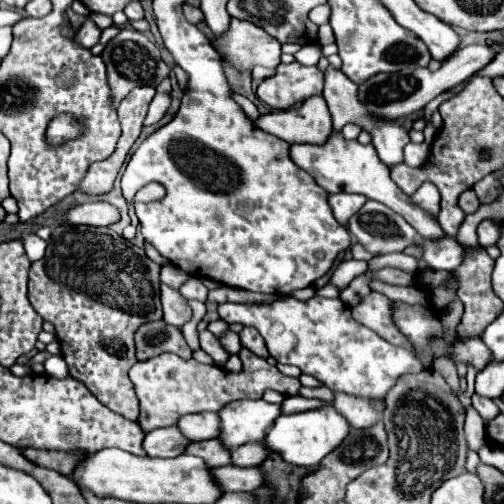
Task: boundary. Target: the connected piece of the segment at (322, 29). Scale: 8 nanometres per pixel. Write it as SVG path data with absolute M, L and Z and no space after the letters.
M329 23L322 24L318 27L317 40L322 46L335 42L333 30Z

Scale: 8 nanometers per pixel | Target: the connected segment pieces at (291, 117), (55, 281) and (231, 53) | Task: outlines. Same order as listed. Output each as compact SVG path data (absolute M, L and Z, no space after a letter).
M315 95L299 107L261 115L255 125L287 143L323 145L331 133L331 113L323 97Z
M57 225L51 233L51 239L49 239L49 245L47 245L47 251L45 251L45 257L35 261L29 269L29 301L31 305L35 307L35 311L49 323L55 325L55 333L57 333L57 341L61 343L61 355L63 359L67 361L69 365L69 375L81 383L87 385L87 389L105 405L105 407L111 407L111 411L123 415L125 419L129 421L137 421L139 419L139 403L137 403L137 395L135 395L135 387L129 379L129 369L137 363L137 357L135 357L135 341L133 341L133 335L137 331L137 327L141 323L147 323L147 321L157 321L163 317L163 309L159 305L159 265L153 263L147 255L145 255L145 249L143 245L141 247L121 247L123 243L123 237L117 235L115 231L109 231L109 229L95 229L95 231L87 231L87 229L79 229L79 225Z
M231 19L229 29L215 37L213 47L237 71L251 71L257 65L275 69L281 63L281 43L247 19Z

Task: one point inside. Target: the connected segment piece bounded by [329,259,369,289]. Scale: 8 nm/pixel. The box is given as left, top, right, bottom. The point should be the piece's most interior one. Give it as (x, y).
(349, 269)

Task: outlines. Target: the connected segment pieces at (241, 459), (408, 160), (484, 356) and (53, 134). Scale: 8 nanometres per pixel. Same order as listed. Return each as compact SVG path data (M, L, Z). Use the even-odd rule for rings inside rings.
M247 443L231 451L231 463L237 467L257 467L265 459L267 449L261 443Z
M409 143L403 151L403 163L409 167L421 167L429 157L429 143Z
M457 337L457 343L455 343L451 355L453 355L455 361L465 361L467 365L471 363L479 371L489 361L489 349L481 343L479 337L475 337L475 339L461 339L461 337Z
M59 115L57 119L53 119L51 121L51 125L49 125L49 129L47 129L47 139L53 143L55 141L55 145L59 143L59 141L67 141L67 137L71 139L71 137L77 137L79 133L81 133L81 125L79 123L75 123L75 121L71 121L73 117L69 115Z

